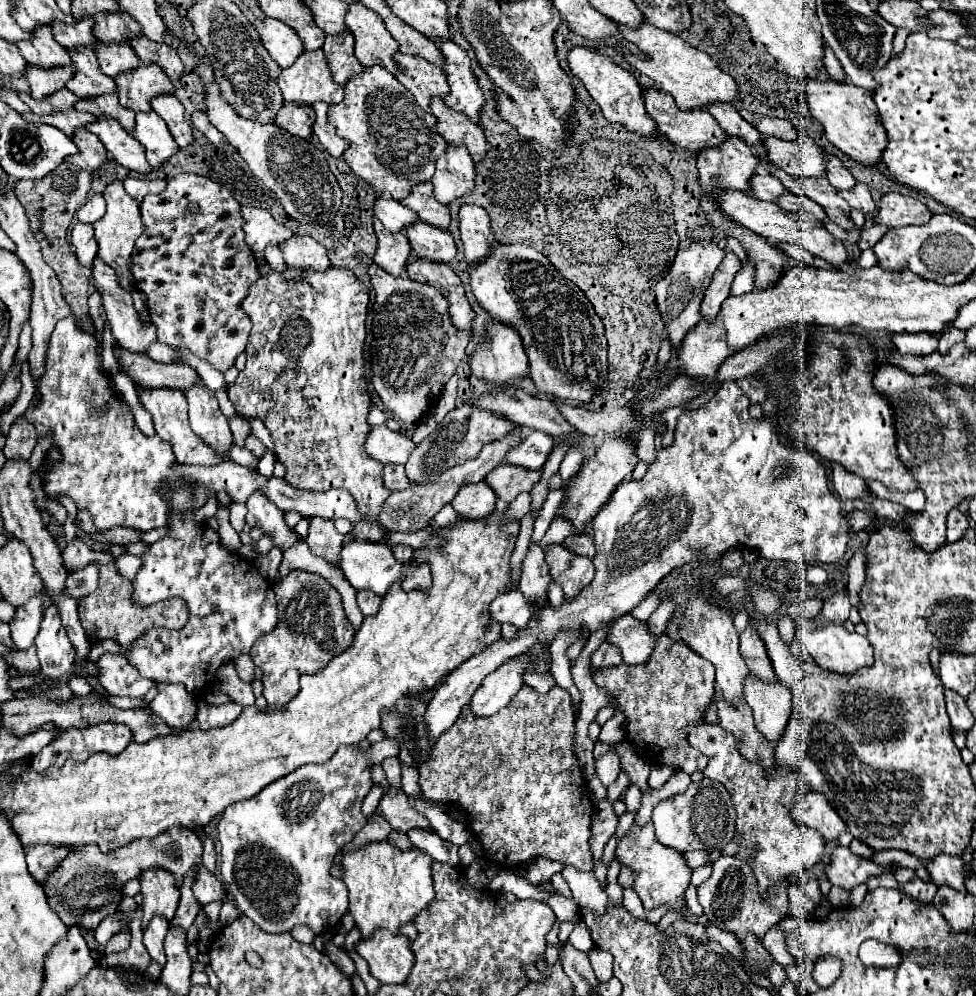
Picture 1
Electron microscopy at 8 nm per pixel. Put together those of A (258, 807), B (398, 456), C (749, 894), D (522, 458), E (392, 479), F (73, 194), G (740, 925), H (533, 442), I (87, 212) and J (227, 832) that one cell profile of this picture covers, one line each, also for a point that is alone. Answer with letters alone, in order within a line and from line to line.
A J
B
C G
D H
E
F
I

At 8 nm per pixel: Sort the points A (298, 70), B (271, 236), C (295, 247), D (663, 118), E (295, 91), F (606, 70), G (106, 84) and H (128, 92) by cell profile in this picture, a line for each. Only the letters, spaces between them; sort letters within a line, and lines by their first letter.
A E
B
C
D
F
G
H

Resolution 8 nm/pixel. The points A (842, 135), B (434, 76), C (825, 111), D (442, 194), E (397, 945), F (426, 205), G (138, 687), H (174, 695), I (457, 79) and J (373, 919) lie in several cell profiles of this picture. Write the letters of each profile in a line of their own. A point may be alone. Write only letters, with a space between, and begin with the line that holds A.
A C
B
D
E
F
G
H
I
J

